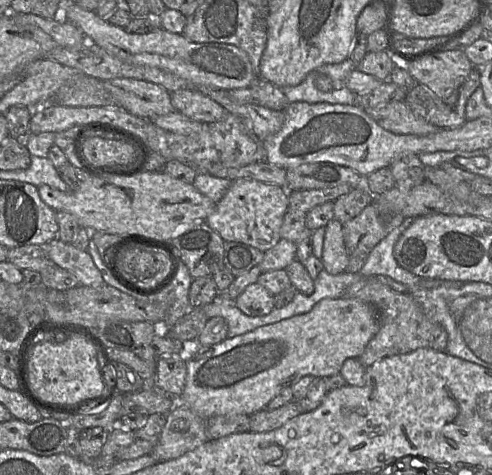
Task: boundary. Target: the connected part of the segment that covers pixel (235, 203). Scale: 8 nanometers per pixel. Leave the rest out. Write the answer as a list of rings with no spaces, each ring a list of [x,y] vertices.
[[[236,179],[214,211],[206,218],[208,226],[225,242],[241,242],[262,252],[274,247],[281,239],[280,228],[288,208],[288,191],[275,184],[254,179]]]

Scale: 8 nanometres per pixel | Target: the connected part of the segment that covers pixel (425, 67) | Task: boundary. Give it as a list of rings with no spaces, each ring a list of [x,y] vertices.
[[[461,50],[438,52],[405,66],[416,84],[429,88],[449,105],[457,102],[459,89],[474,68]]]

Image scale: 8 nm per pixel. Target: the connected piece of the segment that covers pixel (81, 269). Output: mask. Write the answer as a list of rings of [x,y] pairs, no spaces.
[[[57,237],[47,243],[46,254],[50,260],[72,273],[78,279],[79,285],[99,287],[105,284],[87,250],[80,250],[72,243],[65,243]]]

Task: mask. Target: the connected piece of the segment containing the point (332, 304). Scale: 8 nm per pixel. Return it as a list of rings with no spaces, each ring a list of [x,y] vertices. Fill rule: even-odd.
[[[324,298],[309,312],[225,340],[210,347],[197,344],[185,354],[186,379],[177,403],[184,404],[201,418],[220,415],[253,415],[266,409],[268,403],[286,386],[306,375],[328,378],[340,373],[344,361],[359,358],[368,342],[379,330],[379,316],[370,304],[355,298]]]

